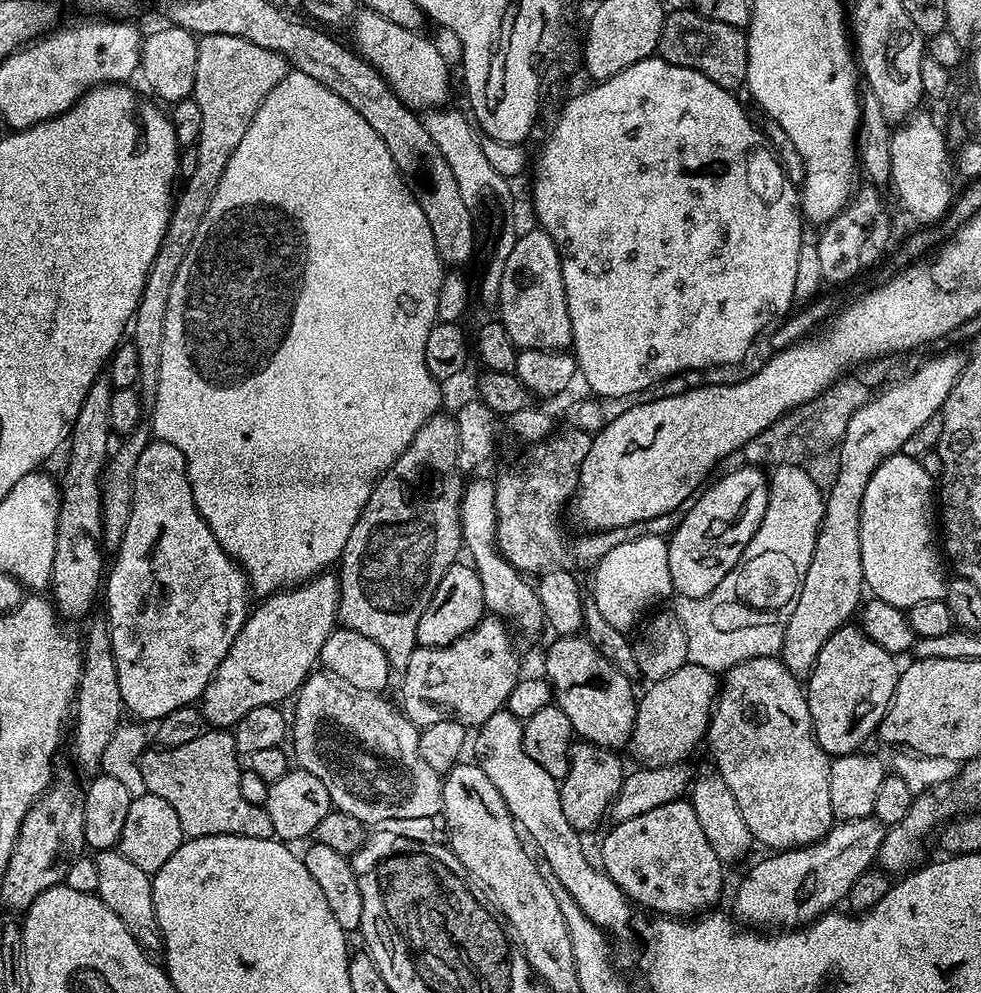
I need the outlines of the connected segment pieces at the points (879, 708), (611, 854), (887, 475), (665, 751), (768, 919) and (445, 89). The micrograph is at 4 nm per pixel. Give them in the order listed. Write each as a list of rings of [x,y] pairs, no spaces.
[[[849,622],[830,638],[826,638],[826,646],[818,650],[818,658],[812,667],[812,673],[806,677],[806,695],[812,725],[816,741],[827,752],[829,757],[848,756],[852,752],[863,749],[864,743],[879,729],[880,723],[884,721],[884,715],[888,712],[888,705],[892,702],[892,696],[896,693],[896,683],[900,677],[897,657],[893,653],[882,650],[878,642],[874,642],[855,623]]]
[[[687,799],[671,800],[609,829],[599,863],[633,905],[641,904],[664,918],[695,918],[719,905],[725,865],[706,842],[698,814]]]
[[[897,454],[886,458],[874,470],[870,482],[866,482],[860,515],[860,545],[864,583],[875,599],[905,610],[918,606],[918,602],[943,600],[948,580],[938,543],[934,477],[922,470],[917,457]]]
[[[683,664],[678,670],[674,670],[674,674],[666,674],[666,678],[661,680],[653,680],[647,685],[648,689],[636,701],[636,717],[634,718],[634,730],[632,731],[632,738],[630,741],[630,749],[632,748],[632,756],[636,759],[637,765],[646,768],[657,768],[663,764],[678,764],[687,761],[687,756],[695,750],[696,747],[701,747],[702,741],[708,734],[708,723],[712,721],[712,709],[716,707],[716,698],[718,695],[718,676],[717,673],[706,670],[697,664]]]
[[[870,815],[833,823],[831,830],[814,844],[773,851],[745,874],[734,900],[735,917],[745,925],[755,926],[760,930],[791,930],[811,924],[825,912],[833,911],[847,901],[850,886],[854,886],[854,882],[862,878],[867,868],[877,863],[885,831],[885,825]]]
[[[361,9],[352,22],[357,53],[373,67],[379,69],[384,78],[392,85],[393,92],[408,102],[416,98],[426,106],[442,106],[450,94],[450,70],[443,54],[437,46],[424,38],[420,32],[406,30],[389,19]]]

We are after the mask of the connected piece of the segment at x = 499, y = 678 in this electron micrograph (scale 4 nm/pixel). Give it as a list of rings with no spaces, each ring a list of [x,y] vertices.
[[[488,614],[472,631],[450,642],[446,648],[417,646],[399,681],[398,704],[404,717],[423,730],[434,726],[434,722],[447,720],[479,726],[490,718],[490,714],[501,711],[522,672],[520,660],[512,649],[512,640],[504,628],[507,628],[505,621]]]

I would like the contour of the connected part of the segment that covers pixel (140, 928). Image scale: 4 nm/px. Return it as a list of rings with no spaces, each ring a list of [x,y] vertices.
[[[109,850],[106,852],[96,852],[94,856],[98,866],[98,890],[95,895],[100,897],[100,901],[130,930],[130,934],[141,948],[149,954],[156,954],[161,951],[162,937],[158,926],[158,914],[154,910],[154,898],[152,897],[152,876],[149,873],[138,870],[130,858],[126,858],[119,850]]]

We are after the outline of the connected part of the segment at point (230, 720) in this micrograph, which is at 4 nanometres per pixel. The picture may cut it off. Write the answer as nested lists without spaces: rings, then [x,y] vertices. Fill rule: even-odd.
[[[321,574],[304,581],[299,586],[277,590],[271,596],[265,596],[260,605],[253,607],[248,613],[248,621],[242,626],[238,638],[234,638],[234,646],[222,658],[214,678],[206,686],[198,707],[204,713],[205,721],[210,722],[216,730],[231,729],[239,720],[246,718],[250,710],[267,704],[279,705],[280,700],[295,697],[305,680],[317,667],[322,645],[330,638],[333,628],[337,627],[338,602],[340,601],[340,582],[335,575]]]

